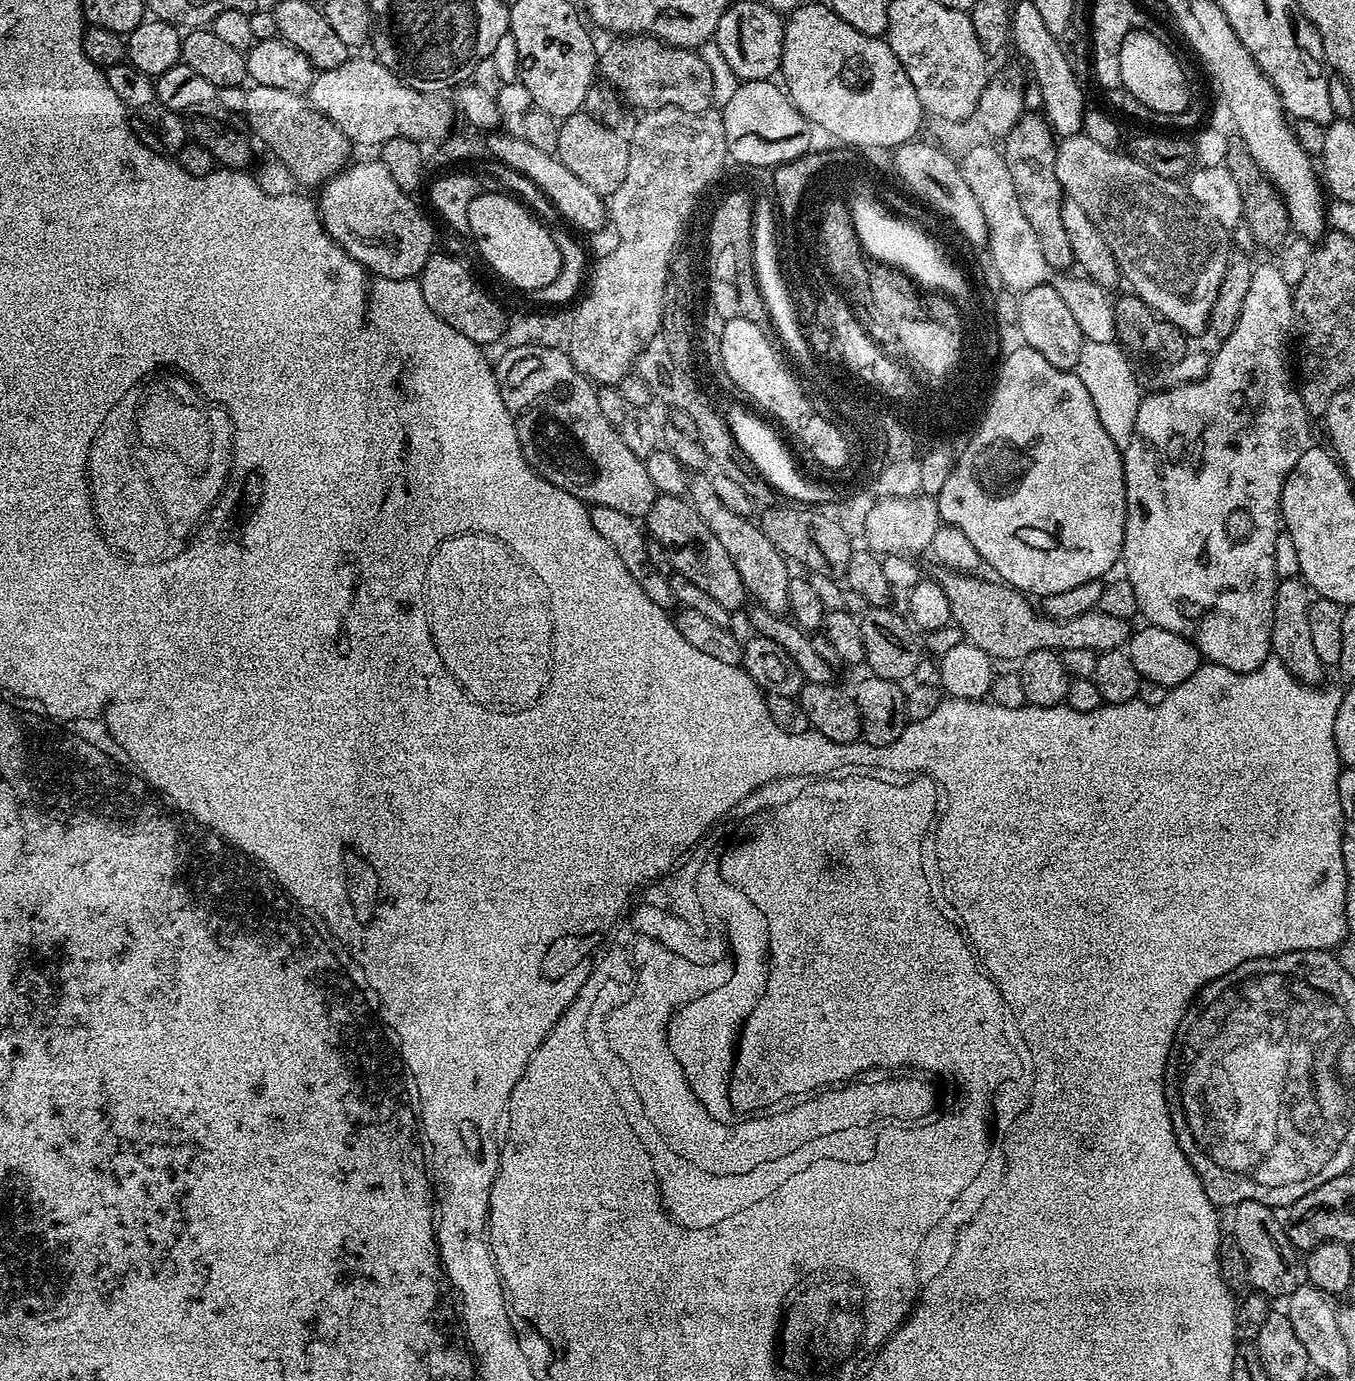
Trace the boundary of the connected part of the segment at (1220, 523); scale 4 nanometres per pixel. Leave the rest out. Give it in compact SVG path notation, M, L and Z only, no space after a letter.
M1257 263L1252 269L1249 290L1237 325L1230 335L1219 345L1216 356L1211 357L1208 374L1200 380L1189 384L1180 384L1176 388L1155 390L1141 399L1138 406L1136 421L1132 427L1132 435L1127 437L1123 445L1124 485L1126 486L1126 502L1128 513L1124 523L1124 551L1122 553L1123 575L1134 586L1136 606L1139 615L1147 623L1158 626L1162 630L1170 630L1192 643L1207 663L1226 666L1226 670L1235 672L1253 672L1262 666L1273 655L1272 627L1274 626L1274 606L1276 605L1276 585L1278 577L1275 570L1274 544L1275 538L1282 531L1280 514L1280 495L1282 486L1294 470L1294 462L1302 458L1302 454L1313 443L1310 417L1302 402L1294 376L1288 373L1290 364L1290 333L1292 327L1292 294L1293 287L1288 284L1275 263Z

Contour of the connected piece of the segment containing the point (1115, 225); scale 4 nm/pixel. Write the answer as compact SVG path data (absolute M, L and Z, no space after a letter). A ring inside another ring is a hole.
M1085 134L1065 136L1057 143L1056 177L1060 183L1060 191L1064 193L1065 197L1078 202L1078 206L1082 206L1082 210L1086 210L1090 222L1094 222L1094 226L1098 226L1102 238L1106 238L1106 246L1110 246L1110 250L1114 254L1116 265L1120 267L1121 277L1126 281L1126 284L1128 280L1129 286L1132 287L1129 289L1131 289L1137 298L1141 299L1147 308L1152 309L1156 316L1163 320L1168 320L1185 334L1192 334L1192 332L1200 332L1202 330L1204 332L1209 327L1211 310L1215 304L1215 299L1218 298L1219 287L1222 286L1223 275L1226 274L1230 261L1230 254L1228 254L1228 248L1230 249L1230 234L1213 218L1207 208L1192 199L1177 181L1167 180L1151 172L1135 155L1123 156L1120 150L1113 150L1106 146L1098 145Z

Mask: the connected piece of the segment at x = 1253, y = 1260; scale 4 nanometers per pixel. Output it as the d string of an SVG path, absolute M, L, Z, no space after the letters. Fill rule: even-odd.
M1253 1200L1235 1205L1234 1212L1236 1221L1232 1224L1231 1235L1246 1258L1251 1287L1269 1298L1286 1298L1302 1283L1302 1260L1296 1257L1298 1250L1288 1241L1288 1230L1281 1217L1279 1220L1273 1209Z

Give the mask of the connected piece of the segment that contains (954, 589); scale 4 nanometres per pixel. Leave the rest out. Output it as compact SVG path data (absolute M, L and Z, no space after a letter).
M937 567L934 578L946 590L946 598L950 598L950 610L955 627L964 631L965 641L978 650L982 650L993 661L1013 660L1019 662L1031 652L1043 648L1059 650L1090 650L1094 653L1115 652L1127 645L1130 635L1129 621L1114 618L1114 614L1106 614L1093 610L1086 614L1078 614L1078 618L1055 620L1045 616L1039 607L1036 608L1031 599L1015 588L992 580L979 580L979 575L953 572L951 568Z

